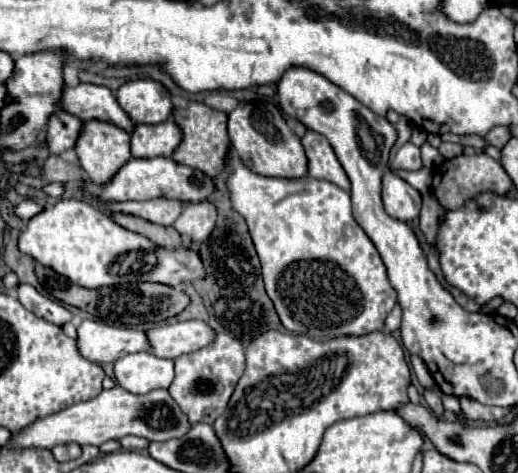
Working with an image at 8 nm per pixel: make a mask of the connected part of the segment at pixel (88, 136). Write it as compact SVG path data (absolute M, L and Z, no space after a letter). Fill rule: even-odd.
M84 122L84 130L76 142L76 154L88 180L104 186L132 160L130 134L108 122Z

